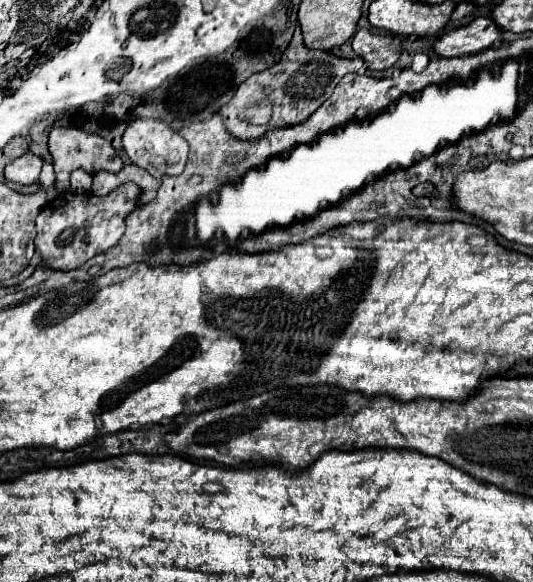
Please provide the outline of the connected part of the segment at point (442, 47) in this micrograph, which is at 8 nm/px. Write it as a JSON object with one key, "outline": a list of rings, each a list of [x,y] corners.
{"outline":[[[478,17],[466,27],[458,27],[440,35],[432,43],[432,51],[440,57],[458,57],[472,55],[476,51],[488,49],[492,43],[502,39],[502,31],[488,17]]]}

